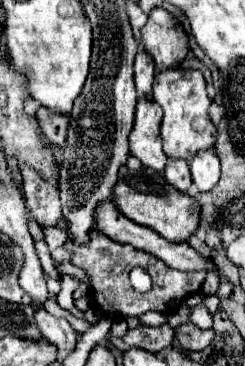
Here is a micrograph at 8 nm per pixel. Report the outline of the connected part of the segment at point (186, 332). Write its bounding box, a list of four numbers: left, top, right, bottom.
[176,324,214,350]

